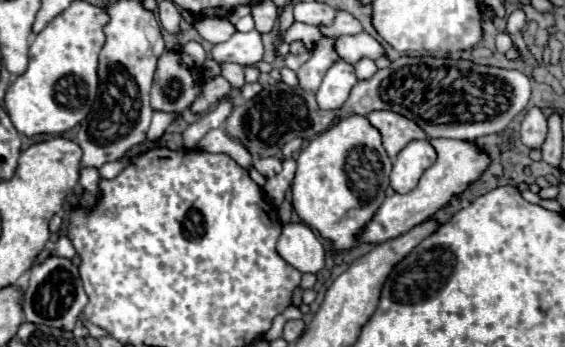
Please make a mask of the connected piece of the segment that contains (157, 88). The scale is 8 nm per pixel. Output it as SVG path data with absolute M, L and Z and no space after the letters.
M164 49L164 53L158 59L156 75L154 75L154 83L152 83L152 109L182 113L188 105L192 105L192 101L196 99L198 93L200 93L200 77L198 77L198 73L194 69L190 69L182 61L178 51Z

